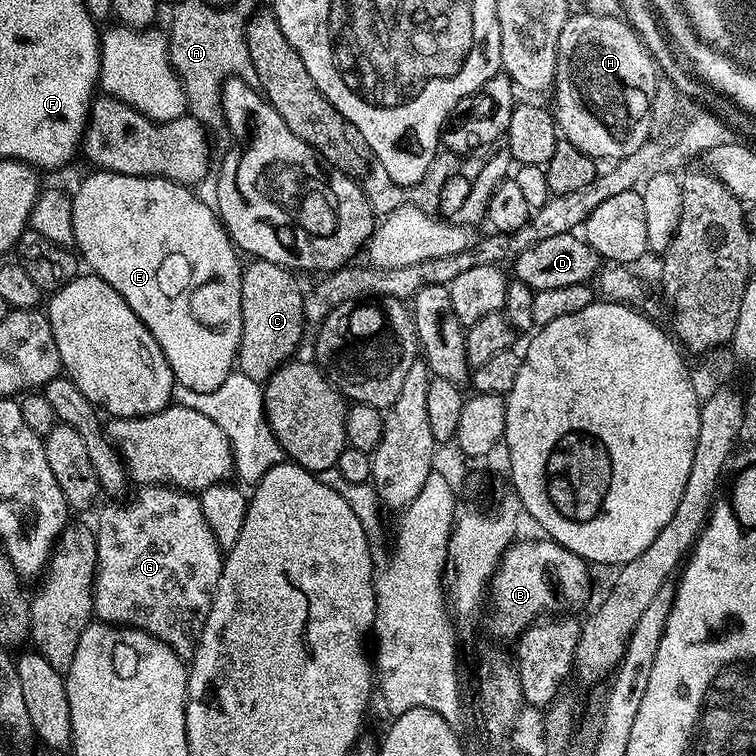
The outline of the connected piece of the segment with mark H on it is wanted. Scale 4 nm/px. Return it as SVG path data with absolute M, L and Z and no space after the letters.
M569 15L558 38L554 85L559 135L601 161L626 158L650 138L651 102L657 81L656 63L626 19L619 15Z

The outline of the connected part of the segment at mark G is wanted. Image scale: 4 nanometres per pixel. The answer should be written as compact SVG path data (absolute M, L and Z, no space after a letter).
M146 484L135 490L137 492L125 504L106 505L100 512L100 521L94 524L96 533L96 581L92 583L92 611L97 621L126 628L136 628L140 632L145 632L162 642L166 642L166 646L170 646L174 650L174 654L178 654L181 660L188 662L196 653L200 635L206 626L206 618L210 614L212 595L216 592L218 578L224 569L222 548L216 543L211 530L208 528L206 518L202 514L199 495L184 492L181 488L169 488L166 484Z

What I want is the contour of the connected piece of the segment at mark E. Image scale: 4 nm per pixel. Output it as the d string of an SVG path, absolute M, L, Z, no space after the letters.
M96 170L93 173L93 176L88 176L81 182L80 189L72 196L74 238L76 239L74 248L79 259L87 267L89 264L92 267L89 269L95 275L110 282L110 286L114 286L114 290L118 290L118 294L122 294L122 298L130 306L130 310L134 310L134 314L138 314L138 318L147 326L150 334L154 334L154 342L158 342L176 384L199 392L218 390L218 386L222 386L222 382L226 382L228 375L234 371L236 351L240 349L240 339L242 338L242 286L240 285L242 260L239 260L241 257L238 255L236 245L228 239L228 231L220 223L219 215L214 211L213 205L209 201L207 204L206 201L199 200L192 193L195 191L187 184L176 184L173 180L167 180L161 176L127 176L103 170Z

